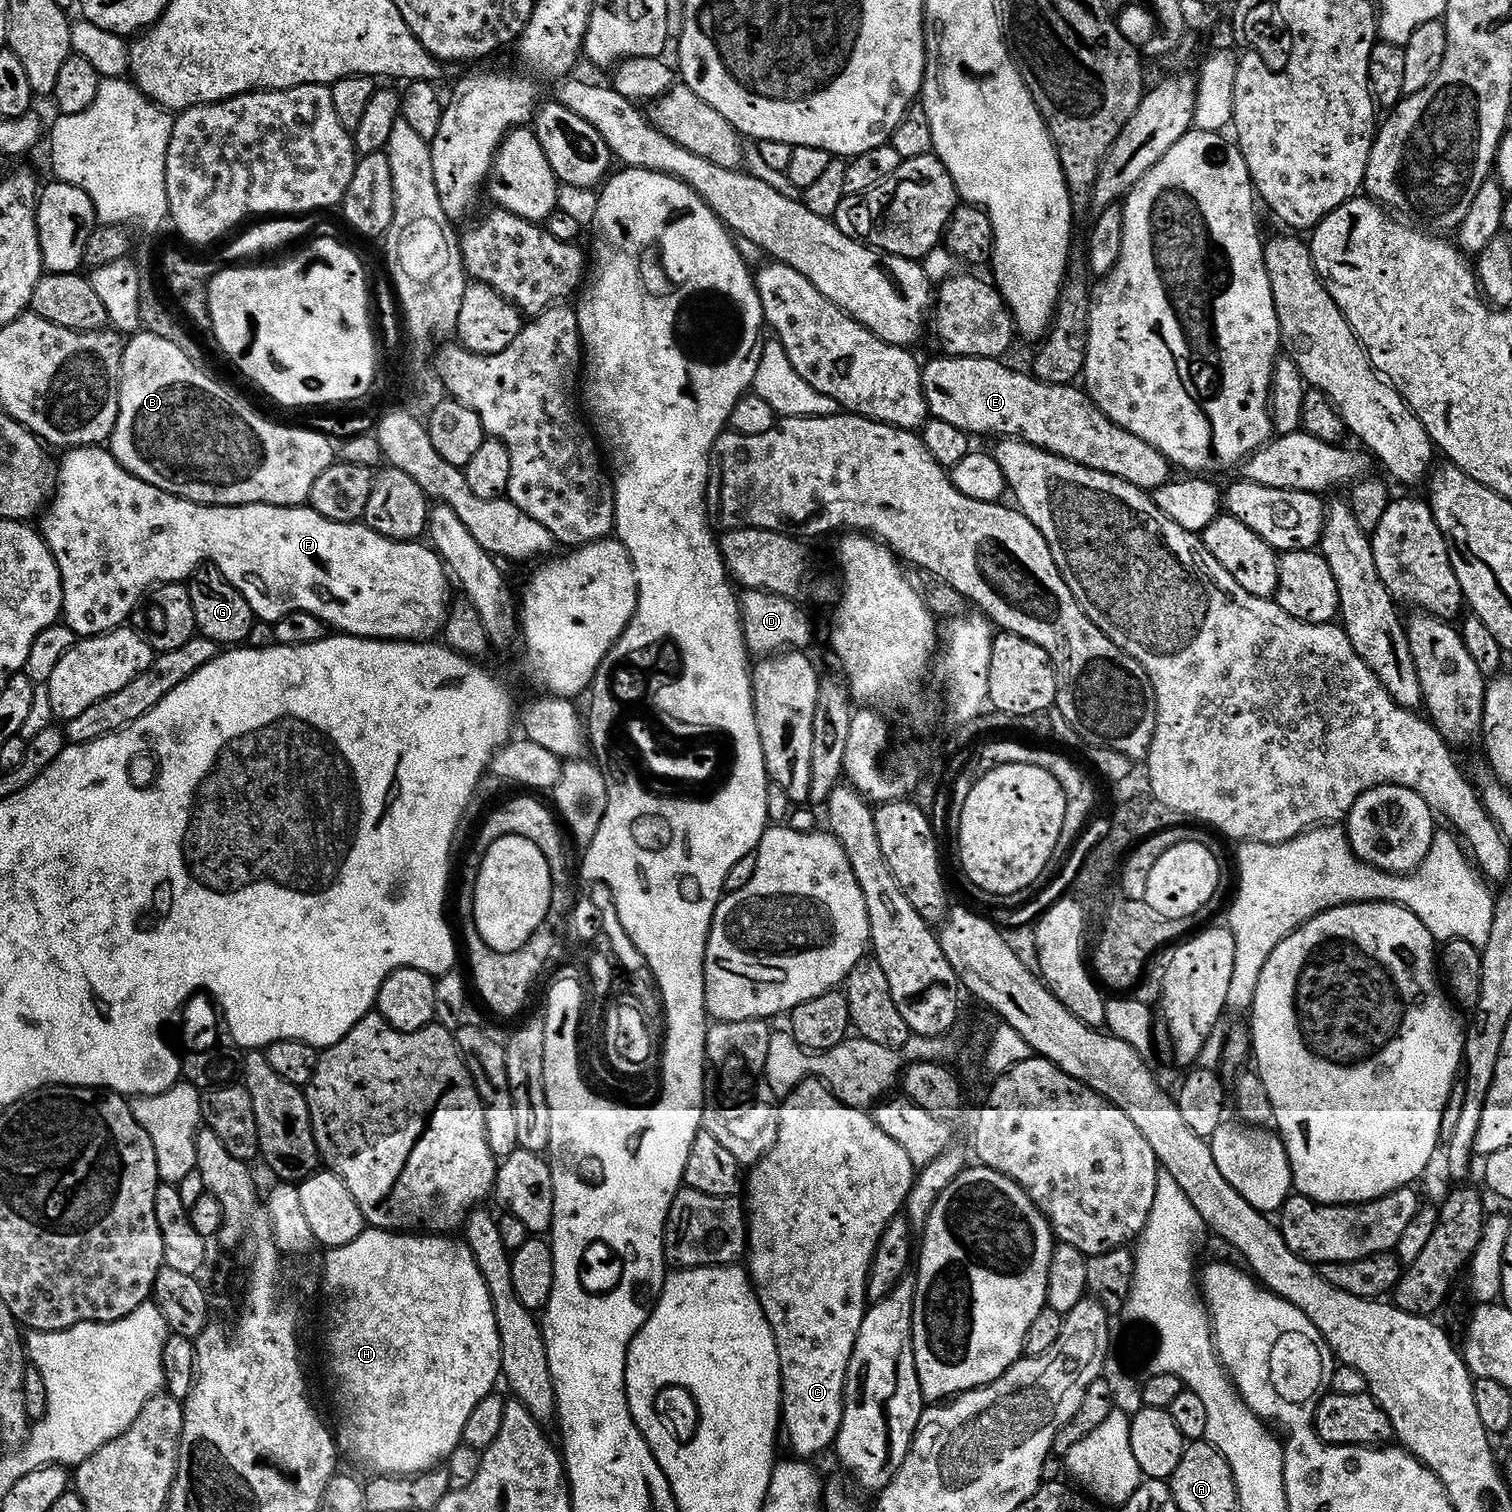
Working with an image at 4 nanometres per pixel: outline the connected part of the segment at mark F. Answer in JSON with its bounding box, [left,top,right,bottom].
[38,446,450,642]

